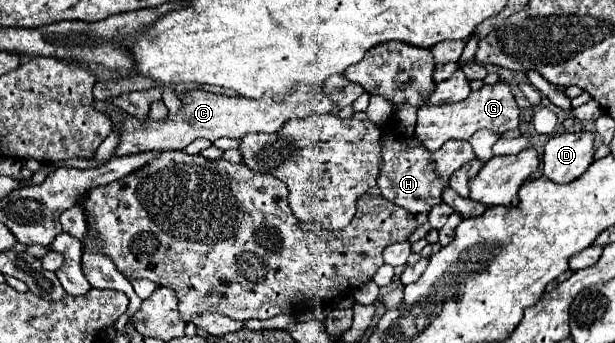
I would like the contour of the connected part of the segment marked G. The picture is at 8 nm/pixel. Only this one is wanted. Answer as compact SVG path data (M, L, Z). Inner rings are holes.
M499 81L495 85L483 85L481 91L473 91L465 101L447 105L423 105L417 109L417 123L413 131L411 145L423 145L429 151L437 151L449 139L469 139L479 129L489 129L493 133L505 133L519 127L519 107L507 83Z

